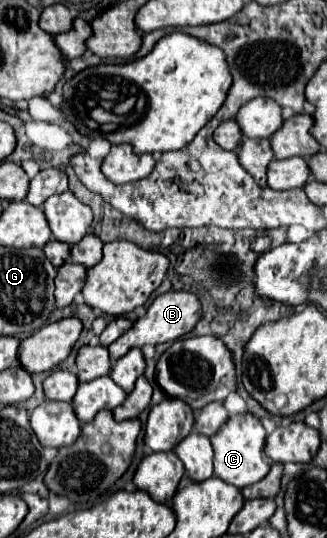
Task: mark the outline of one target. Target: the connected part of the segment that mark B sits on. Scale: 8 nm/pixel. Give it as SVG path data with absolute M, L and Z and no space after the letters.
M165 292L165 294L159 294L151 306L147 308L145 316L141 316L133 326L131 330L121 336L121 340L115 340L111 346L109 346L109 356L111 356L111 362L119 360L121 356L125 356L131 348L141 348L145 344L163 344L163 342L173 342L185 334L189 334L195 324L199 322L201 318L201 304L197 300L197 296L193 296L191 292Z

